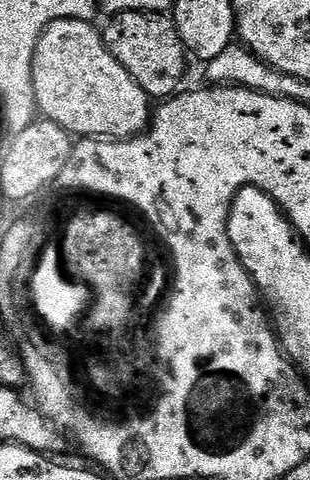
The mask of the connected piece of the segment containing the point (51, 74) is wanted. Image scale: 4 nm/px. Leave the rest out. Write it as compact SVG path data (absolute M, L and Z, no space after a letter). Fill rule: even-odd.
M58 19L43 31L37 41L31 62L35 90L35 106L44 120L51 120L75 137L130 139L142 135L153 118L153 103L147 94L129 77L129 73L109 53L103 43L100 28L85 19Z

